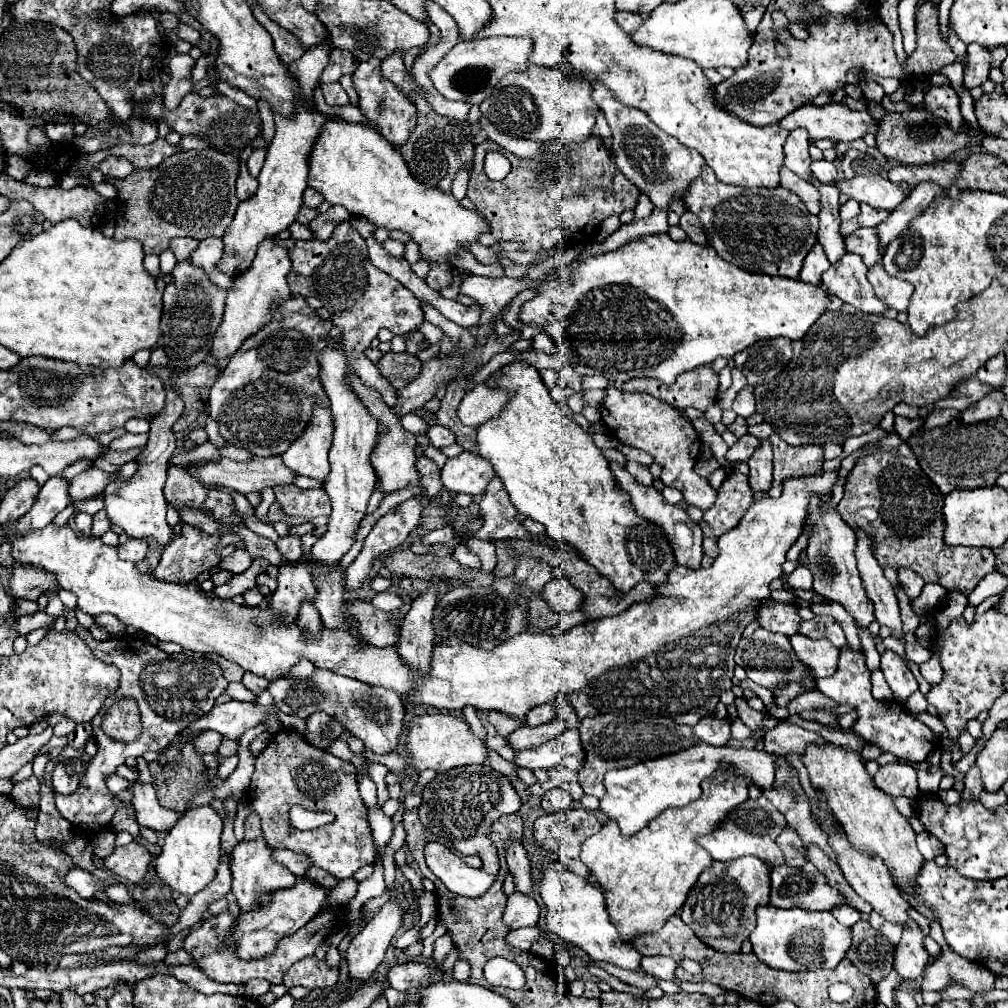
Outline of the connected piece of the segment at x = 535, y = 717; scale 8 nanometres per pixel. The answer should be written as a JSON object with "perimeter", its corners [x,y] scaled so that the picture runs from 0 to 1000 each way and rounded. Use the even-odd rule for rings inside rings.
{"perimeter":[[[538,698],[538,700],[532,700],[524,706],[522,710],[522,718],[524,720],[536,720],[536,718],[542,718],[553,711],[552,705],[548,698]]]}

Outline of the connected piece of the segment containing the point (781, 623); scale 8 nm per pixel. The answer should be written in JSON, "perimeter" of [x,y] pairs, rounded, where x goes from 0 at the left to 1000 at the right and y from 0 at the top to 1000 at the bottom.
{"perimeter":[[[762,593],[758,601],[754,601],[752,619],[764,627],[774,627],[778,631],[786,631],[792,627],[794,611],[790,609],[790,599],[776,599]]]}

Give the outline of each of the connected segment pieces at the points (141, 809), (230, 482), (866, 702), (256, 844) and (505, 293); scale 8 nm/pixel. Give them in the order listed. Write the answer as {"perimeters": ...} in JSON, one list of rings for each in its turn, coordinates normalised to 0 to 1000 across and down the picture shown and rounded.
{"perimeters":[[[[135,778],[131,782],[131,798],[135,804],[135,815],[143,821],[151,821],[153,825],[167,825],[173,821],[173,817],[183,810],[183,806],[165,804],[157,798],[155,786],[149,778]]],[[[268,452],[268,454],[250,454],[246,458],[232,458],[228,454],[218,454],[218,456],[208,456],[208,458],[187,458],[183,460],[185,468],[194,474],[200,480],[216,480],[230,484],[240,490],[258,490],[262,484],[272,484],[274,480],[290,480],[294,474],[294,468],[284,464],[278,452]]],[[[843,639],[835,641],[829,669],[823,671],[823,673],[812,673],[810,683],[817,690],[821,690],[821,692],[825,692],[833,698],[847,700],[847,704],[853,708],[853,712],[845,720],[845,724],[851,726],[859,736],[871,738],[877,746],[885,746],[887,750],[901,752],[905,756],[917,756],[919,750],[929,742],[927,726],[919,718],[915,718],[907,708],[903,708],[895,698],[891,698],[891,696],[871,696],[871,694],[865,692],[865,688],[863,688],[863,683],[865,683],[863,665],[859,663],[855,645],[847,647],[843,643]]],[[[262,831],[238,835],[230,845],[230,859],[228,859],[228,863],[230,863],[230,887],[234,889],[234,895],[236,895],[240,905],[254,901],[262,887],[270,887],[278,881],[288,881],[296,873],[292,867],[288,867],[288,863],[284,863],[284,859],[272,857],[268,851],[268,845],[270,845],[270,841],[266,841]]],[[[466,274],[456,284],[456,290],[468,294],[478,304],[478,313],[473,326],[469,329],[475,341],[480,341],[490,326],[490,314],[498,306],[518,288],[530,286],[536,280],[526,280],[522,276],[508,278],[508,276],[480,276],[480,274]]]]}

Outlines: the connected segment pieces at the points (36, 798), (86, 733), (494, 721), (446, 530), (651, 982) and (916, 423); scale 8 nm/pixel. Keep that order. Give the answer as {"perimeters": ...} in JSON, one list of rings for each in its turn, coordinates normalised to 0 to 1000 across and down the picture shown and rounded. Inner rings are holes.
{"perimeters":[[[[32,770],[32,772],[16,778],[10,790],[22,802],[38,802],[38,796],[40,796],[40,778],[38,778],[38,772]]],[[[85,716],[83,720],[75,720],[75,724],[71,726],[71,728],[67,728],[67,738],[71,740],[71,742],[83,742],[83,736],[91,730],[91,726],[89,726],[91,722],[89,722],[89,718]]],[[[486,704],[484,710],[482,710],[482,714],[484,714],[484,716],[494,724],[494,728],[500,730],[500,732],[502,732],[504,728],[508,728],[508,724],[512,724],[512,722],[518,720],[516,714],[504,712],[502,708],[496,708],[496,706],[492,706],[492,704]]],[[[440,522],[440,524],[435,524],[435,526],[425,528],[425,530],[419,534],[419,542],[442,540],[442,538],[448,538],[448,536],[450,536],[450,526],[448,526],[446,522]]],[[[584,954],[585,957],[593,958],[600,963],[604,964],[605,966],[611,968],[619,975],[631,978],[633,980],[636,980],[637,982],[644,982],[645,980],[648,980],[651,978],[650,971],[640,965],[631,965],[627,963],[623,963],[620,961],[617,961],[615,959],[612,959],[610,957],[607,957],[605,955],[601,954]]],[[[889,413],[887,415],[887,427],[889,427],[889,431],[895,435],[895,437],[901,437],[903,433],[905,433],[905,429],[909,429],[909,427],[913,427],[915,425],[915,417],[913,415],[909,415],[909,417],[901,417],[901,415],[897,415],[897,413]]]]}

